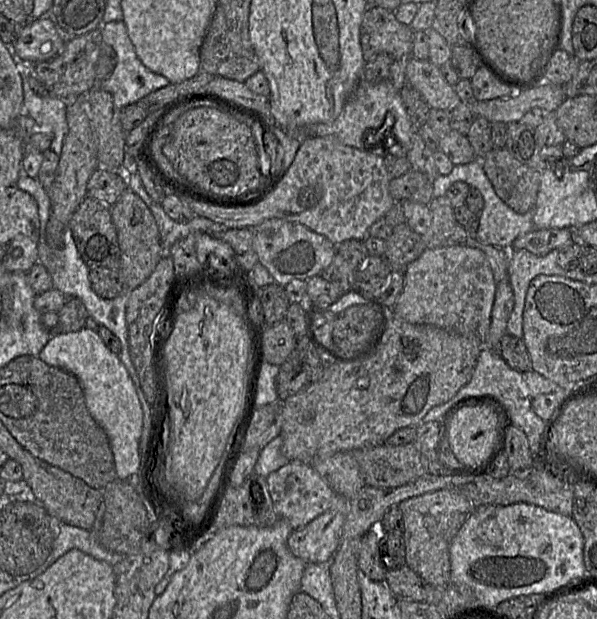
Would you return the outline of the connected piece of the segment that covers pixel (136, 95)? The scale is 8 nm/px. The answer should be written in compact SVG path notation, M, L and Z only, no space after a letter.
M112 21L112 22L102 24L100 27L100 31L101 31L102 42L110 45L115 51L116 65L115 65L115 68L112 74L107 79L103 81L98 81L97 83L95 79L95 87L99 87L100 89L104 91L109 92L112 95L113 102L116 107L124 108L125 106L129 104L137 103L138 101L140 101L142 98L144 98L148 94L156 90L159 90L165 86L168 86L170 84L167 78L165 78L162 75L152 72L147 67L145 67L143 63L140 61L140 59L138 58L135 52L135 47L133 46L128 36L127 28L124 24L124 21Z

